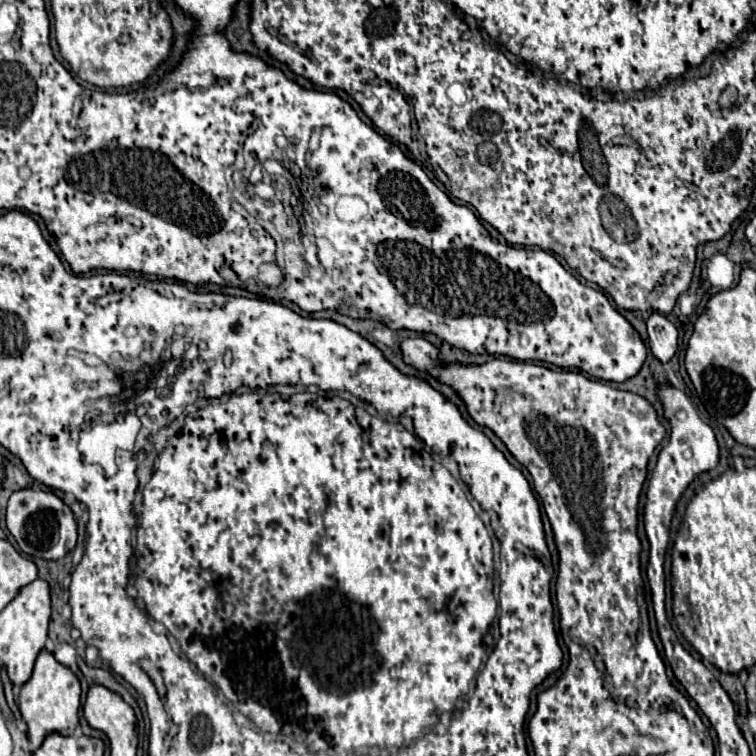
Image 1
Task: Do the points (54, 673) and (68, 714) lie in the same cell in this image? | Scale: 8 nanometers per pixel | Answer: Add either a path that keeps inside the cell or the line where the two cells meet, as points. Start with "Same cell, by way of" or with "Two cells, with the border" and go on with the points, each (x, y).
Same cell, by way of (57, 693)

